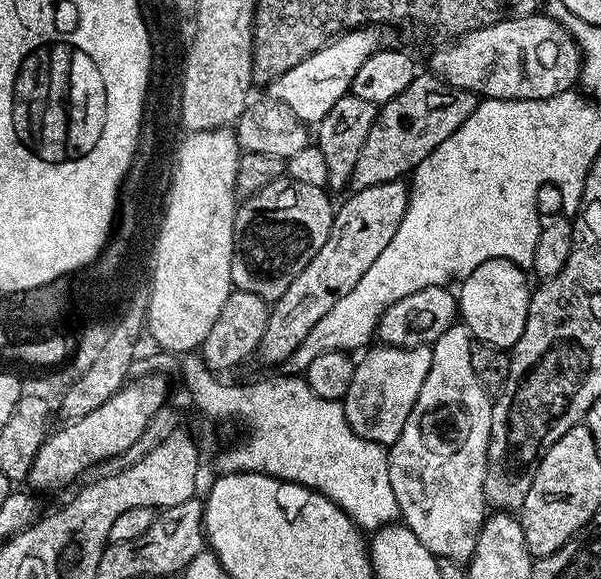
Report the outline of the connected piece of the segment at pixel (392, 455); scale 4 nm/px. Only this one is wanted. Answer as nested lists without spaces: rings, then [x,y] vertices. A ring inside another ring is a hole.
[[[456,325],[449,328],[445,333],[441,333],[441,337],[431,347],[431,368],[429,369],[429,377],[425,377],[425,385],[421,385],[421,393],[417,393],[417,401],[413,405],[413,409],[409,413],[409,421],[405,421],[405,429],[401,429],[401,437],[397,437],[397,441],[392,443],[387,451],[387,460],[389,461],[389,485],[393,485],[393,497],[397,497],[397,505],[399,506],[399,514],[402,522],[409,530],[421,541],[421,545],[425,545],[425,549],[429,549],[439,559],[452,559],[458,563],[470,560],[475,554],[475,546],[477,545],[477,537],[480,529],[483,528],[485,518],[485,500],[483,498],[483,486],[485,485],[485,465],[487,464],[487,446],[489,445],[489,437],[491,436],[491,408],[489,396],[486,391],[480,387],[477,377],[473,373],[473,365],[471,364],[471,349],[473,346],[473,336],[466,327]]]

